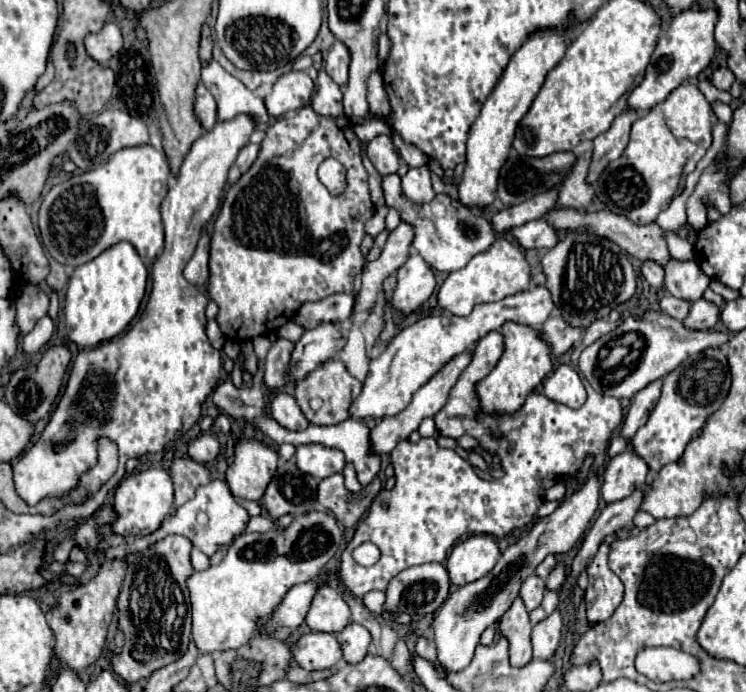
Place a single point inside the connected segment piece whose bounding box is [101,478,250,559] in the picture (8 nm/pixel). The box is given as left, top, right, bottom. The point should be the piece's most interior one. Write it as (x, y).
(211, 519)

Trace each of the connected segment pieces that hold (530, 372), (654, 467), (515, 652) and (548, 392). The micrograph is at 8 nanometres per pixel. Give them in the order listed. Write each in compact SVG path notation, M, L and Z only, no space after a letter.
M506 322L502 326L502 336L504 336L504 354L500 362L494 366L494 370L478 384L476 392L482 404L482 412L516 412L526 396L546 378L546 374L552 372L552 350L548 342L544 342L540 330L516 324L516 322Z
M708 348L700 354L686 358L676 370L672 370L664 378L662 396L656 408L650 412L648 422L634 434L630 448L646 462L652 472L660 472L662 466L666 466L668 462L676 462L684 454L686 444L698 434L708 416L722 406L728 390L730 370L722 350Z
M520 596L514 598L512 606L500 618L500 632L510 642L510 662L512 666L524 666L532 660L530 644L530 620Z
M558 366L544 380L544 396L570 408L580 408L586 402L586 390L580 376L570 366Z

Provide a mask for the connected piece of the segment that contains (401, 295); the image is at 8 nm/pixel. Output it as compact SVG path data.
M412 252L408 256L408 260L398 268L396 280L398 282L394 288L392 304L396 310L400 310L404 314L410 314L420 304L424 304L436 288L432 268L416 252Z

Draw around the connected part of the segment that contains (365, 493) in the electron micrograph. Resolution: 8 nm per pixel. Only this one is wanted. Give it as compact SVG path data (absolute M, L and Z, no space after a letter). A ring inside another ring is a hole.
M332 474L332 476L324 478L318 486L318 502L326 510L332 510L332 514L338 518L338 522L342 526L350 528L368 510L368 506L372 504L372 500L380 492L380 488L382 488L382 482L376 476L368 486L362 486L360 492L350 492L344 486L344 476Z

